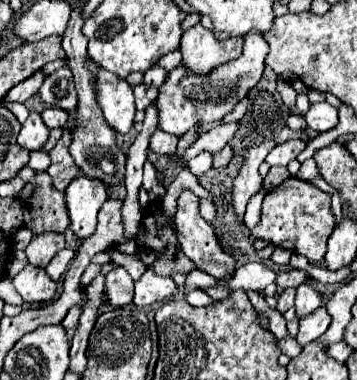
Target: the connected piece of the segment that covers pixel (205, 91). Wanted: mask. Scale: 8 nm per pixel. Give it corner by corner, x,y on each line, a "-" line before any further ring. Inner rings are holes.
247,36
243,54
223,66
217,66
211,70
211,74
191,74
183,64
179,64
175,70
171,70
165,78
165,82
159,88
157,96
157,108
159,108
159,130
183,136
195,126
209,126
213,122
219,122
225,114
233,112
239,100
247,96
247,92
261,80
265,70
265,58
269,54
269,46
265,38
261,36

